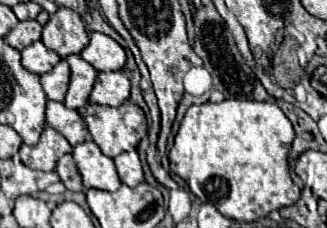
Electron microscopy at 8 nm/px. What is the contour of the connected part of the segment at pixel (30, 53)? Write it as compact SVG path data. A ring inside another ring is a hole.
M33 42L31 46L21 50L21 62L23 62L23 66L29 72L39 74L39 76L49 72L59 60L61 58L53 50L49 50L43 42Z

